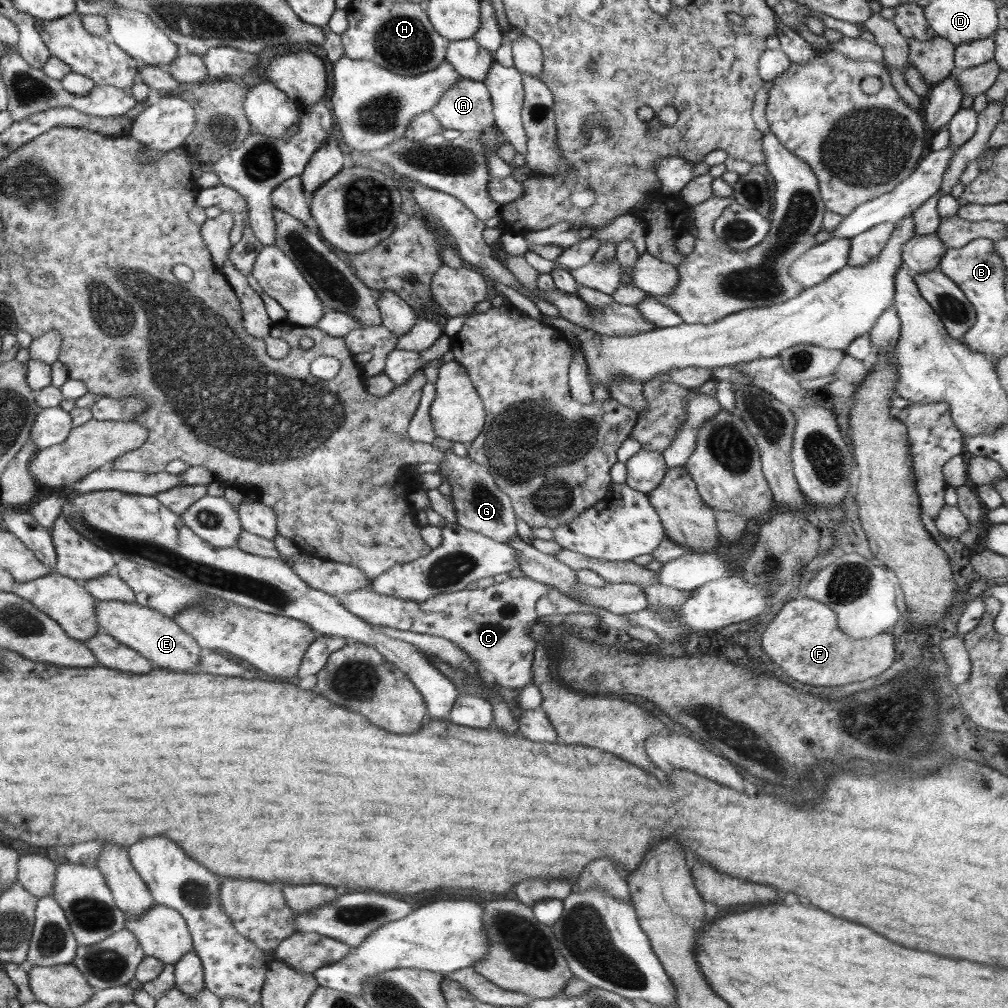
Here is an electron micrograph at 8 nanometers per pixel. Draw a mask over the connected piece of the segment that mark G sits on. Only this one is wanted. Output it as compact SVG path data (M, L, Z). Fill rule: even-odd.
M453 451L442 452L444 459L438 463L442 474L451 486L451 497L457 522L468 530L479 532L496 542L504 543L516 536L516 520L511 498L500 490L494 477L480 464L462 458Z

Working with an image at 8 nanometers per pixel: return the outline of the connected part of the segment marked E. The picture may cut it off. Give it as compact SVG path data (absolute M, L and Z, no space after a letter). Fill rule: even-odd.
M96 601L96 616L102 632L147 658L154 666L172 672L197 672L203 648L176 621L153 608L135 602Z

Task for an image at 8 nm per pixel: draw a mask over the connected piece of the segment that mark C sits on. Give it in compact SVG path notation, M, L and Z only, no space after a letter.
M510 576L485 589L447 592L434 595L426 602L415 602L379 593L367 586L345 594L342 605L370 624L447 638L466 651L478 665L479 672L487 675L496 686L523 688L530 682L537 647L530 636L530 627L538 618L535 604L550 590L551 586L527 576Z

